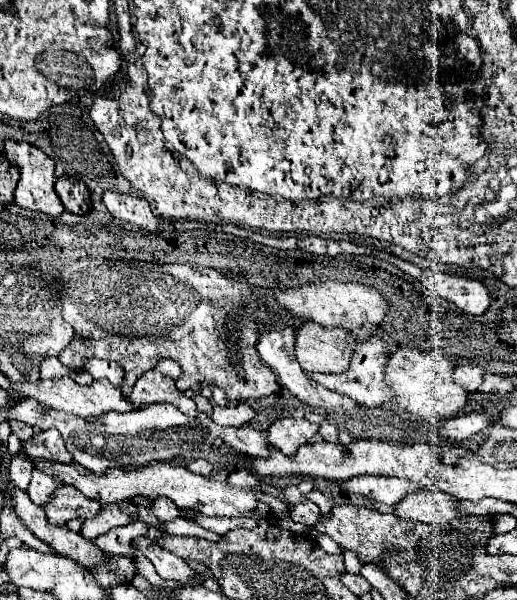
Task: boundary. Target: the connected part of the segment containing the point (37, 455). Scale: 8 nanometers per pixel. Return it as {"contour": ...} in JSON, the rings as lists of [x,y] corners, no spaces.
{"contour":[[[54,429],[40,431],[38,435],[22,441],[22,447],[24,447],[26,455],[30,455],[34,459],[48,459],[48,461],[58,461],[58,463],[72,461],[66,451],[62,435],[58,435],[58,431],[54,431]]]}

